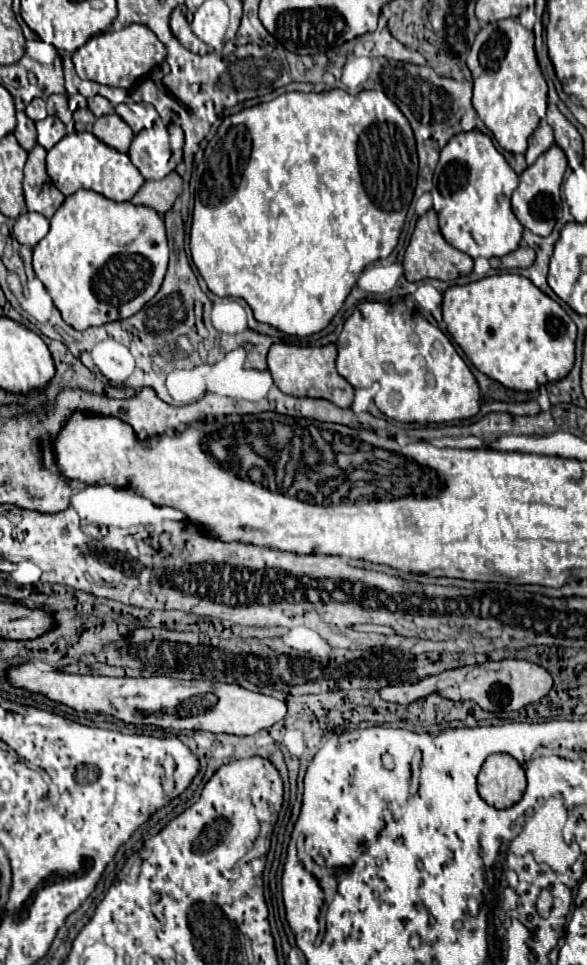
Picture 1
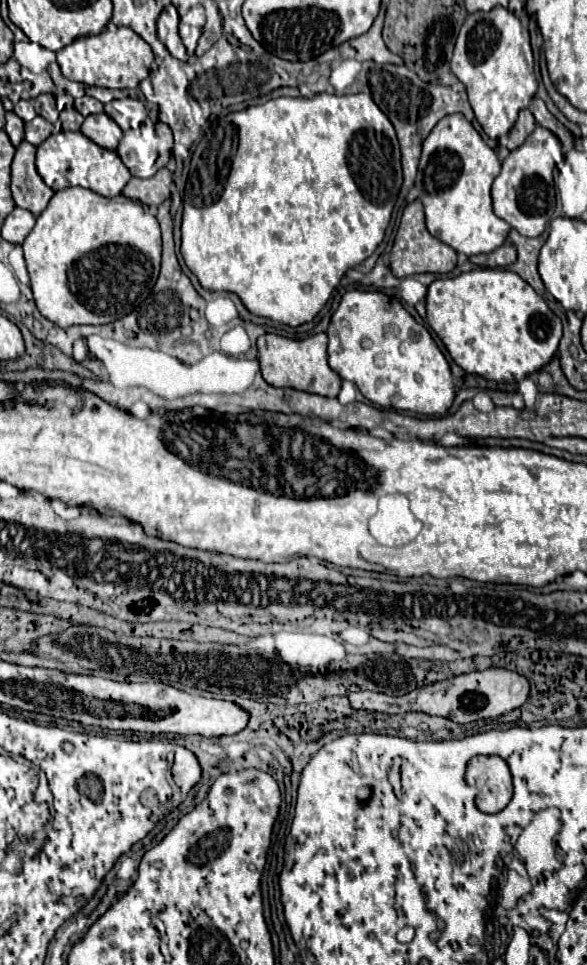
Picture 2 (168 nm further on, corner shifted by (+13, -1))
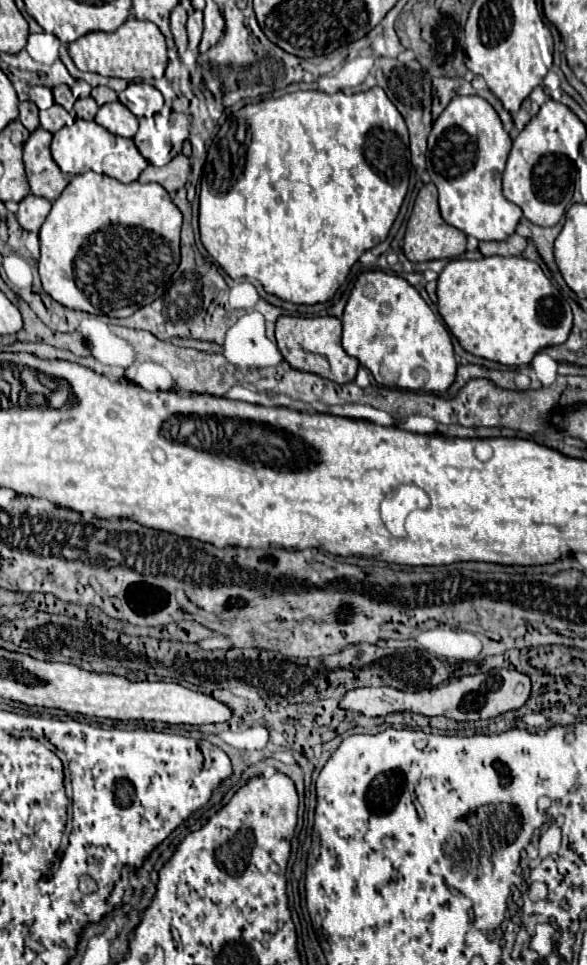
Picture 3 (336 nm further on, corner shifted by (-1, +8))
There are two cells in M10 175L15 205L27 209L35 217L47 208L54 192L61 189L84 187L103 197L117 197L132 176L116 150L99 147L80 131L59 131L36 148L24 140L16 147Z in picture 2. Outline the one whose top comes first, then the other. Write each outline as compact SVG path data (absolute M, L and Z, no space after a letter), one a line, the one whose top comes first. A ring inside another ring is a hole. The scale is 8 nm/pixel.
M59 131L47 137L36 147L36 168L53 192L67 187L84 187L107 198L121 195L132 176L116 150L99 147L80 131Z
M24 140L16 147L10 175L15 205L27 209L35 217L40 215L47 208L54 192L37 172L36 148L28 141Z

